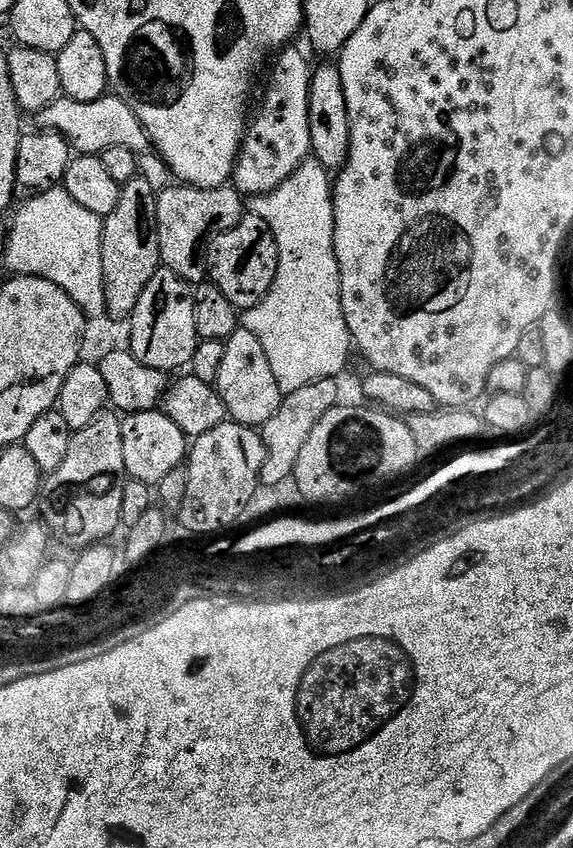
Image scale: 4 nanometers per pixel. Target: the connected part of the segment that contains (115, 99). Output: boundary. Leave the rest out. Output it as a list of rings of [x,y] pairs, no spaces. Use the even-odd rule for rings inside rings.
[[[106,94],[94,102],[74,102],[67,98],[56,100],[38,114],[39,127],[62,134],[77,153],[94,156],[110,150],[110,146],[126,146],[128,150],[143,154],[150,148],[148,129],[134,114],[132,106],[115,94]]]

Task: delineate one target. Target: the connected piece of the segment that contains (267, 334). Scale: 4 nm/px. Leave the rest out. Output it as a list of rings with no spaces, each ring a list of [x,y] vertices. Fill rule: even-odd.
[[[309,158],[304,161],[304,164],[286,182],[282,182],[282,186],[278,186],[273,192],[268,192],[264,196],[257,196],[254,200],[254,204],[256,204],[256,208],[254,208],[255,215],[262,217],[270,226],[270,230],[274,230],[274,238],[278,242],[280,265],[278,266],[278,274],[274,280],[274,286],[268,291],[266,298],[257,308],[247,309],[243,313],[242,327],[250,330],[254,334],[254,338],[258,338],[258,342],[262,342],[262,346],[266,350],[266,358],[270,358],[270,366],[274,370],[274,378],[278,378],[280,391],[285,394],[299,390],[301,386],[310,386],[310,382],[331,380],[339,377],[339,372],[348,364],[348,355],[354,352],[354,341],[346,324],[342,308],[342,298],[340,297],[340,267],[338,266],[338,258],[334,248],[334,226],[336,225],[334,210],[336,207],[332,201],[333,195],[334,180],[330,175],[329,169],[324,168],[315,158]]]

